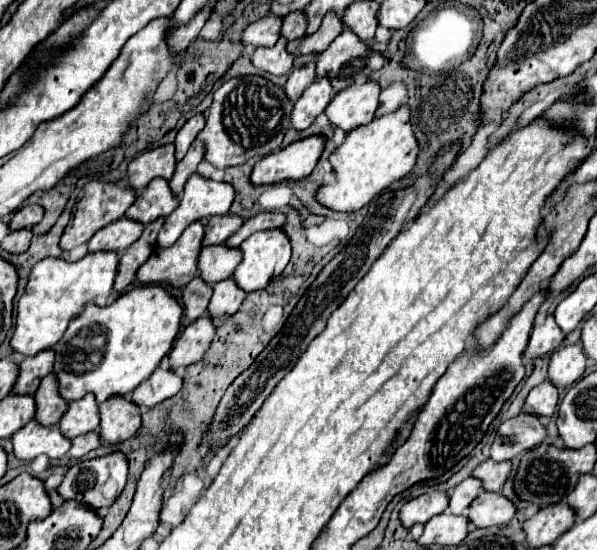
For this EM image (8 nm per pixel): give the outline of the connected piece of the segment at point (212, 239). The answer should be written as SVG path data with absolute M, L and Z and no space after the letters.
M228 213L228 215L214 215L206 223L206 239L204 245L218 245L226 243L230 235L234 235L242 227L244 219L240 215Z

